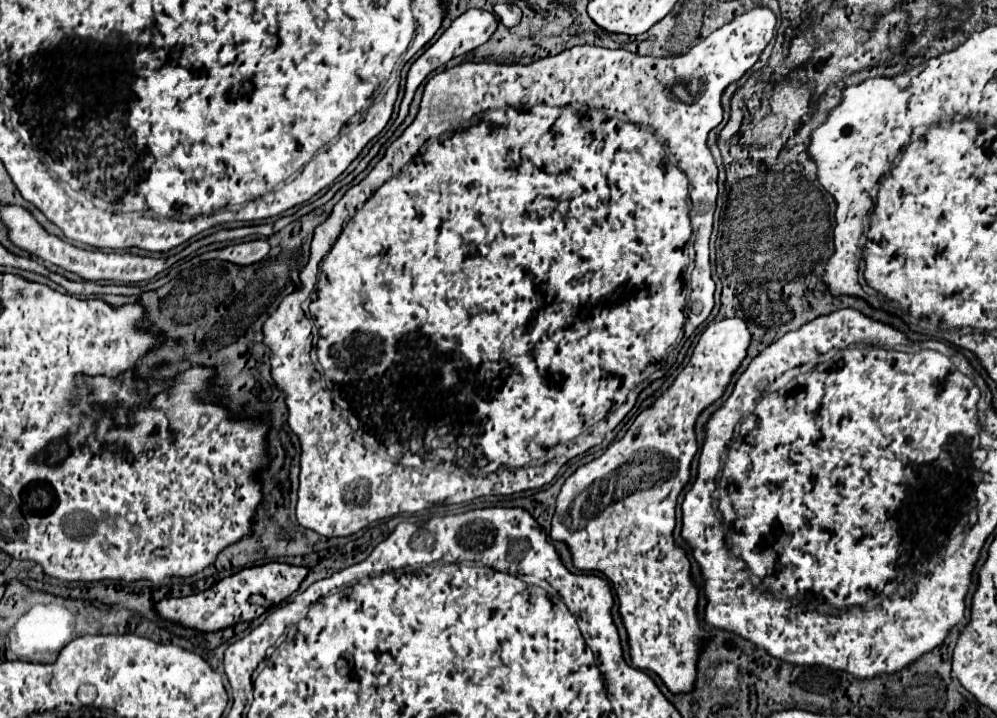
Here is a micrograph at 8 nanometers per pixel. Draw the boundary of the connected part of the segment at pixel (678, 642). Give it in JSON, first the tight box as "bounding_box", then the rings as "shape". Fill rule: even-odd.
{"bounding_box":[550,318,752,694],"shape":[[[742,318],[710,322],[694,348],[690,364],[682,370],[676,382],[650,408],[638,414],[624,438],[610,444],[600,458],[580,466],[562,484],[562,490],[556,498],[556,512],[552,516],[550,538],[568,546],[574,568],[598,570],[612,582],[620,602],[618,612],[628,632],[630,658],[634,668],[656,672],[672,694],[688,694],[694,690],[698,676],[698,656],[704,650],[704,642],[710,638],[698,620],[698,588],[690,576],[690,560],[686,552],[676,546],[672,536],[676,500],[690,480],[690,464],[698,452],[694,424],[700,412],[704,412],[726,392],[734,372],[746,358],[750,338],[752,336],[748,332],[748,324],[744,324]],[[636,452],[642,452],[640,462],[634,462]]]}

